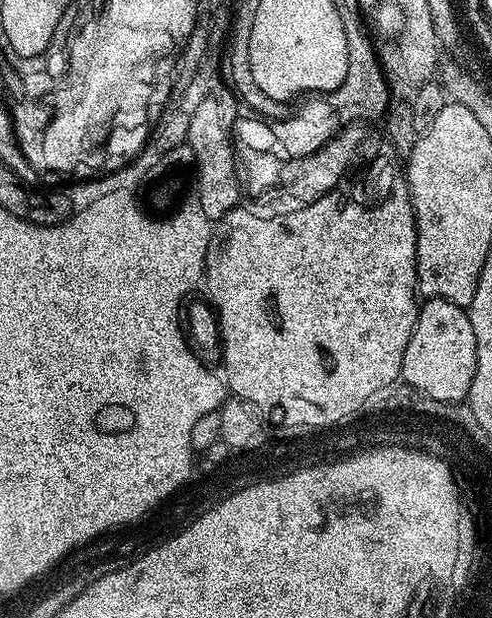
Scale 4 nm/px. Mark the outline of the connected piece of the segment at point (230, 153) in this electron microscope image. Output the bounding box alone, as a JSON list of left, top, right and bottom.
[186,85,244,220]

